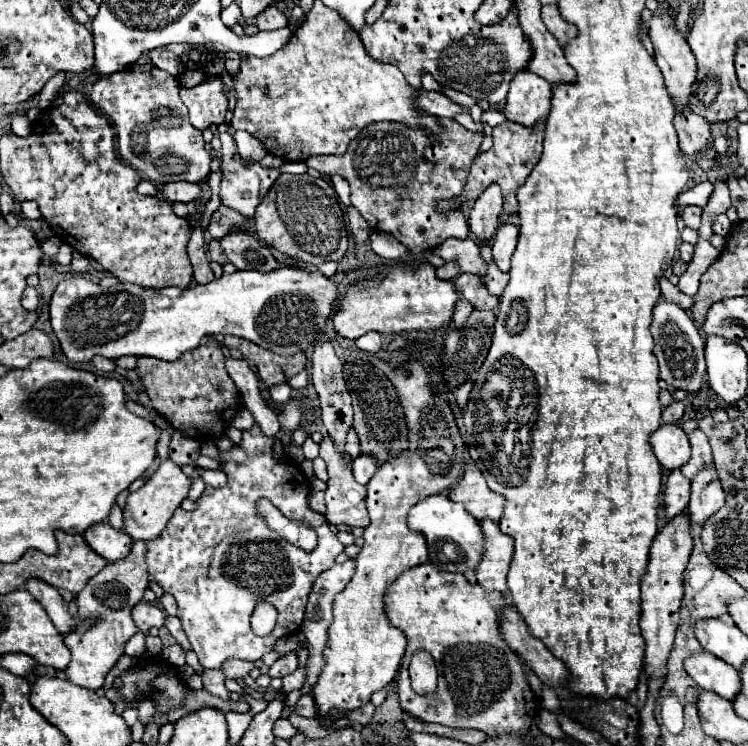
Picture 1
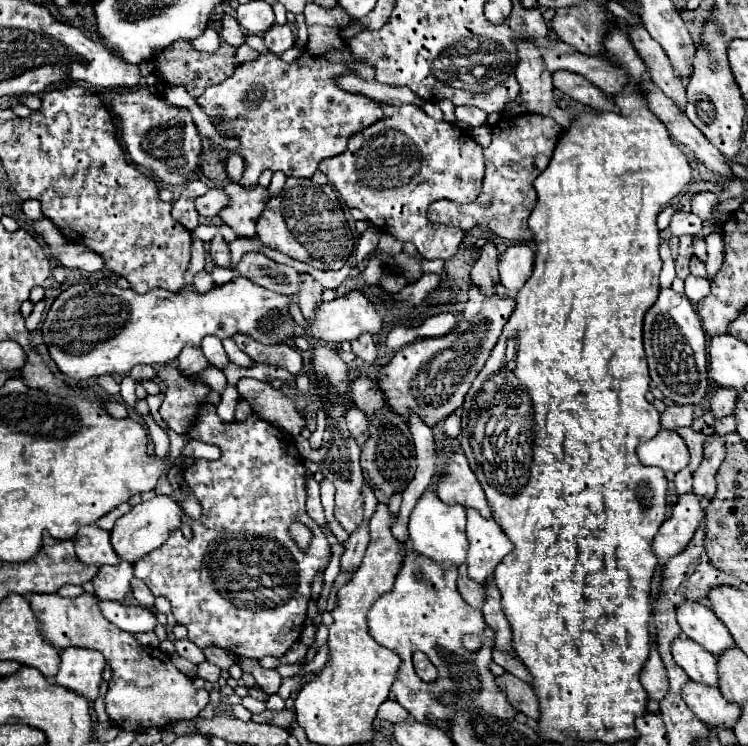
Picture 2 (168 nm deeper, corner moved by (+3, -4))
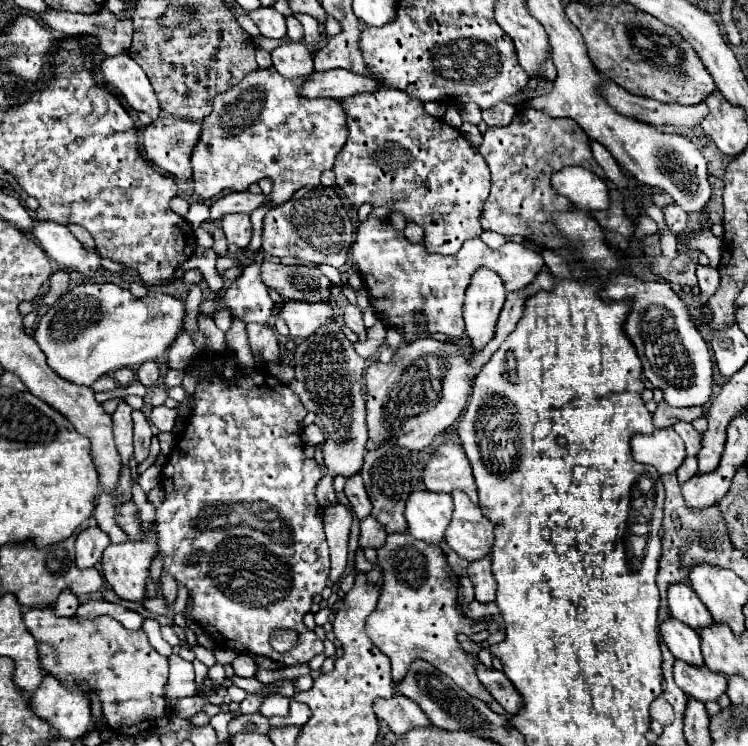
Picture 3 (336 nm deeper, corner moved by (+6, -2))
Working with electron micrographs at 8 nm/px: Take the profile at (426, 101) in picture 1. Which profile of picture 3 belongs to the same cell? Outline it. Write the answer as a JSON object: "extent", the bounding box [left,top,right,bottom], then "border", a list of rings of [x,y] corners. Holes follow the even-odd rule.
{"extent":[301,68,377,98],"border":[[[333,68],[329,72],[313,72],[311,80],[301,86],[301,96],[305,98],[347,98],[357,92],[371,92],[377,82],[367,76],[357,76],[355,72]]]}

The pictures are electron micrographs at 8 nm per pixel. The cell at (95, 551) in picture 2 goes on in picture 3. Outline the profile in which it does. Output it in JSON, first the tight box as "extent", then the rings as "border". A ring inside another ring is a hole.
{"extent":[75,526,109,568],"border":[[[91,526],[77,534],[75,538],[75,562],[79,568],[93,568],[101,562],[103,550],[109,546],[109,536],[99,528]]]}

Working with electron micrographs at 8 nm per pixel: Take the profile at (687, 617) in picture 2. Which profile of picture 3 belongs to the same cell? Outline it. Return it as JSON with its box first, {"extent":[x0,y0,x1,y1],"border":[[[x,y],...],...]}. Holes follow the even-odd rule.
{"extent":[667,584,713,632],"border":[[[673,584],[669,588],[667,598],[669,598],[671,616],[681,620],[683,624],[691,626],[695,632],[701,632],[703,628],[713,624],[713,618],[709,616],[709,610],[699,600],[699,596],[695,596],[695,592],[689,584]]]}

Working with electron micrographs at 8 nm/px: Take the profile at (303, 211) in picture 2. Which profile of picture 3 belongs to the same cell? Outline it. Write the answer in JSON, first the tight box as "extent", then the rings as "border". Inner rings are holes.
{"extent":[263,186,353,270],"border":[[[313,186],[297,190],[285,204],[267,212],[263,220],[263,250],[271,256],[293,256],[307,264],[329,264],[337,270],[345,266],[353,244],[353,224],[333,186]]]}

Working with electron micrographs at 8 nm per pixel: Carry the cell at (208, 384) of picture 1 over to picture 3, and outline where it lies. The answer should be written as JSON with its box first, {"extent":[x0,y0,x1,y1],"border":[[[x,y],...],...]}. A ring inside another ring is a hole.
{"extent":[151,404,177,432],"border":[[[165,404],[159,408],[151,410],[151,422],[161,430],[161,432],[169,432],[175,424],[177,418],[177,408],[167,408]]]}

